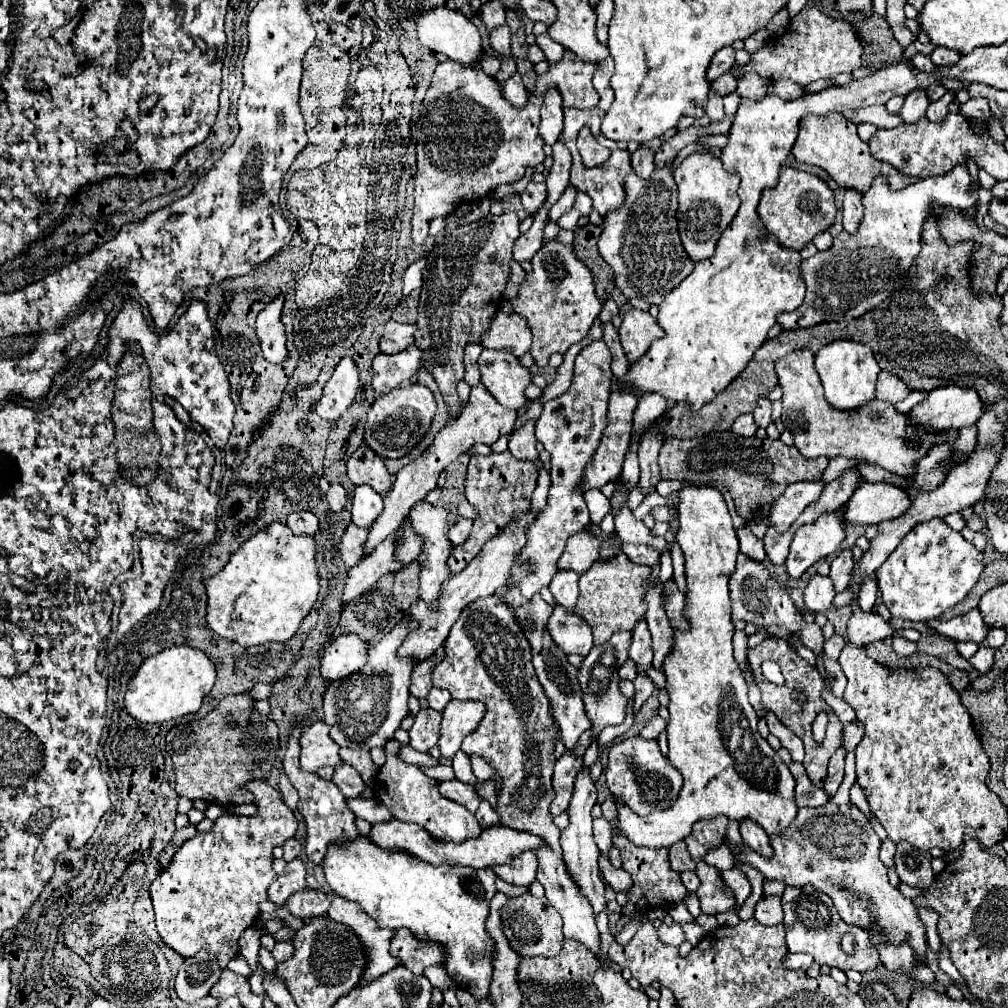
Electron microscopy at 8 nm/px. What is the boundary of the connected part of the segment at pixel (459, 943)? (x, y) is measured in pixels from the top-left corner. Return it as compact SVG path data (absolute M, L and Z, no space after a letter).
M361 835L355 841L333 845L327 851L323 869L331 889L349 901L357 901L379 927L407 927L421 941L443 945L445 971L457 985L469 989L477 1001L489 995L495 941L485 929L485 921L489 903L497 893L491 869L431 865L405 851L381 849Z

